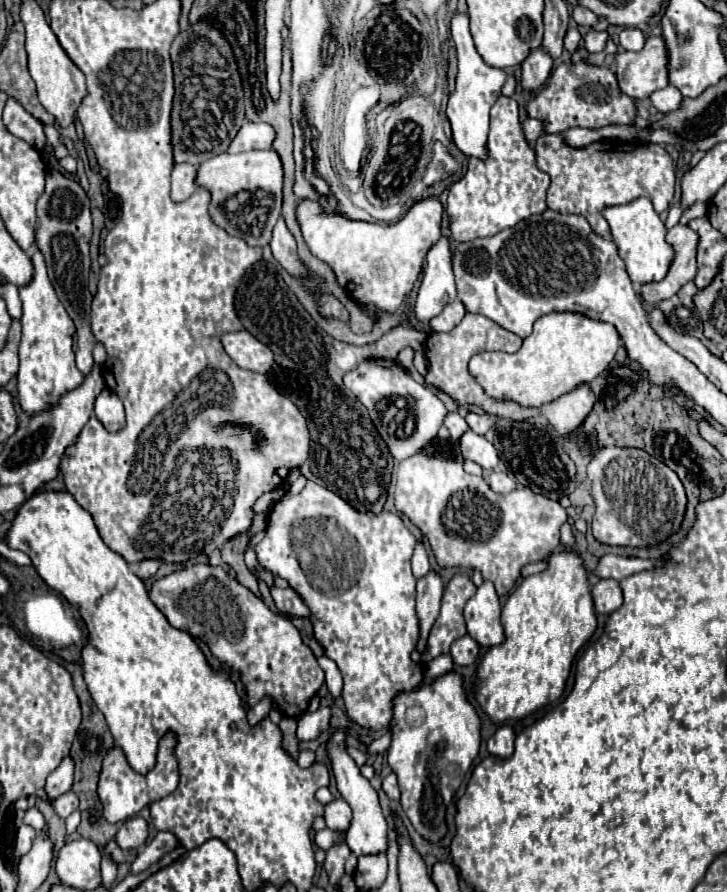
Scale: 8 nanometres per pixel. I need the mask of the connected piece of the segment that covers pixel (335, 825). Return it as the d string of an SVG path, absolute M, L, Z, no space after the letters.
M338 796L326 804L324 820L330 830L346 830L352 820L352 808L346 804L346 800L342 800L342 796Z

